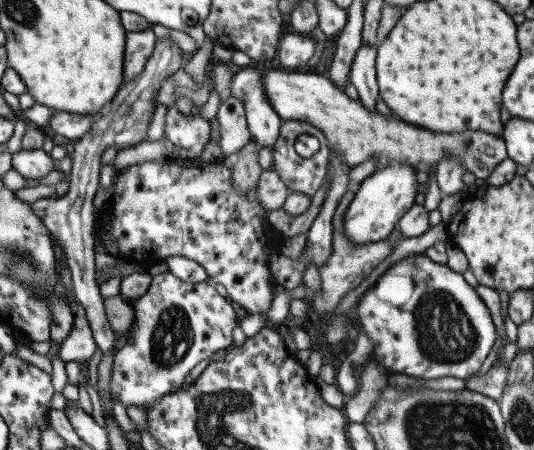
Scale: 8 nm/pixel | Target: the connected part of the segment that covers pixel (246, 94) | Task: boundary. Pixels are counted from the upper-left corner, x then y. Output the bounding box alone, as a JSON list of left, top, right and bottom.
[229,67,282,148]

